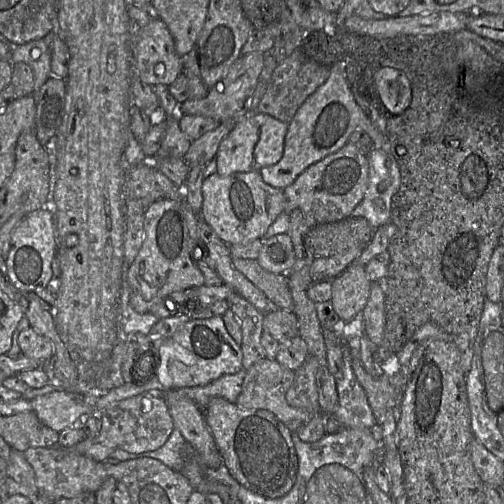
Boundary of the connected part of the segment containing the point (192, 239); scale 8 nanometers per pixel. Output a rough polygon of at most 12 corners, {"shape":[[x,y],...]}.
{"shape":[[184,199],[146,209],[127,270],[130,305],[148,313],[204,285],[192,261],[197,214]]}

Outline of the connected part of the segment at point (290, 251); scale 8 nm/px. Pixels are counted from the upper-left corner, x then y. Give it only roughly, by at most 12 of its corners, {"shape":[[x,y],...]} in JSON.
{"shape":[[279,234],[262,240],[258,264],[287,274],[296,258],[291,238]]}

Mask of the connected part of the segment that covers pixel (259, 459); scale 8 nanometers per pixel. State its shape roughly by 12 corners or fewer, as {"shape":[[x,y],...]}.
{"shape":[[216,397],[203,414],[223,465],[269,499],[298,457],[272,412]]}

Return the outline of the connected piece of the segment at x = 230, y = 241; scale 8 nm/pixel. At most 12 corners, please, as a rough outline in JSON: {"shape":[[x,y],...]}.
{"shape":[[259,171],[205,178],[200,217],[229,246],[284,212]]}

